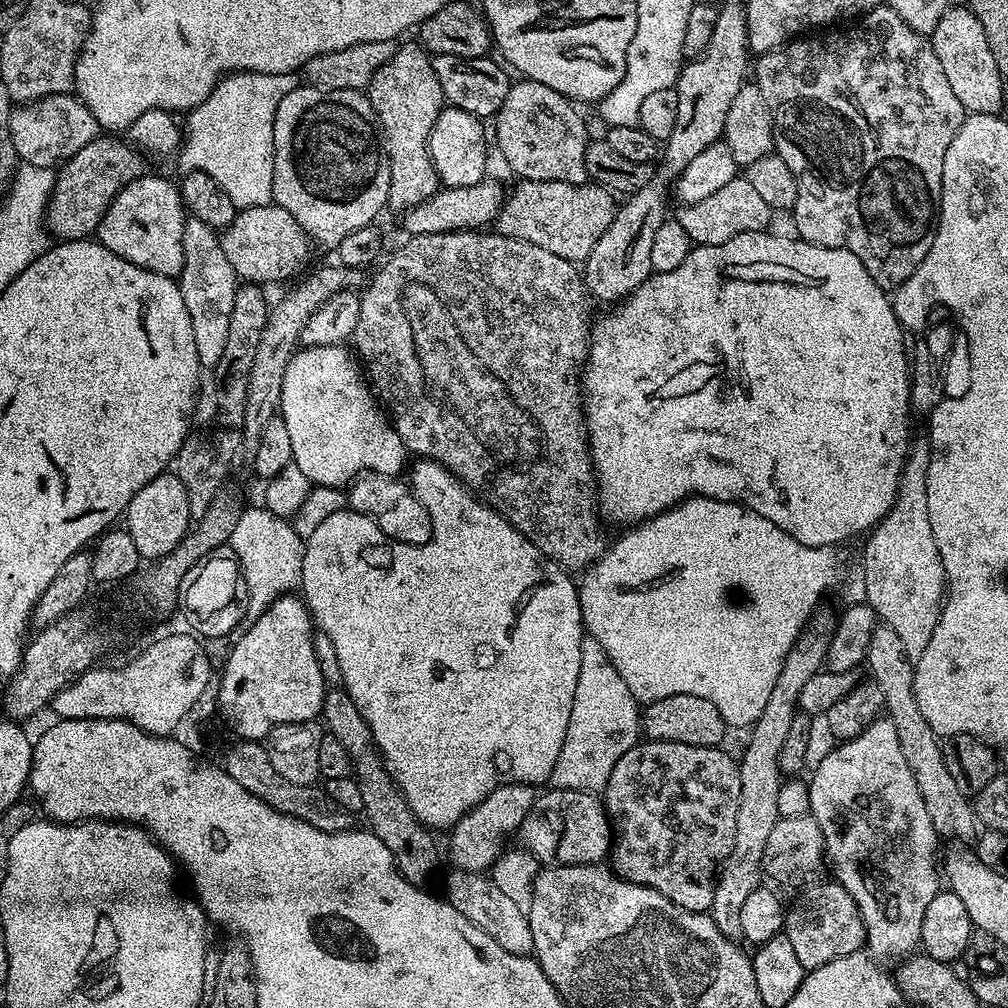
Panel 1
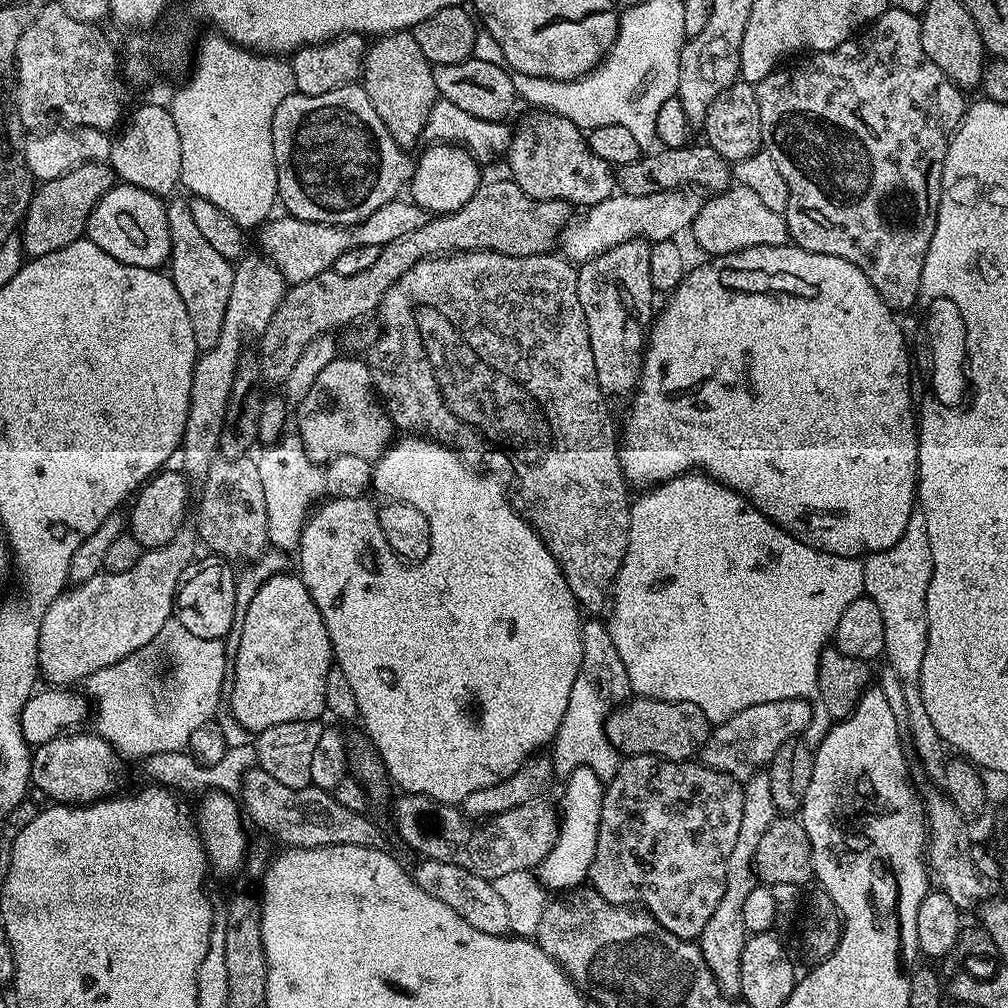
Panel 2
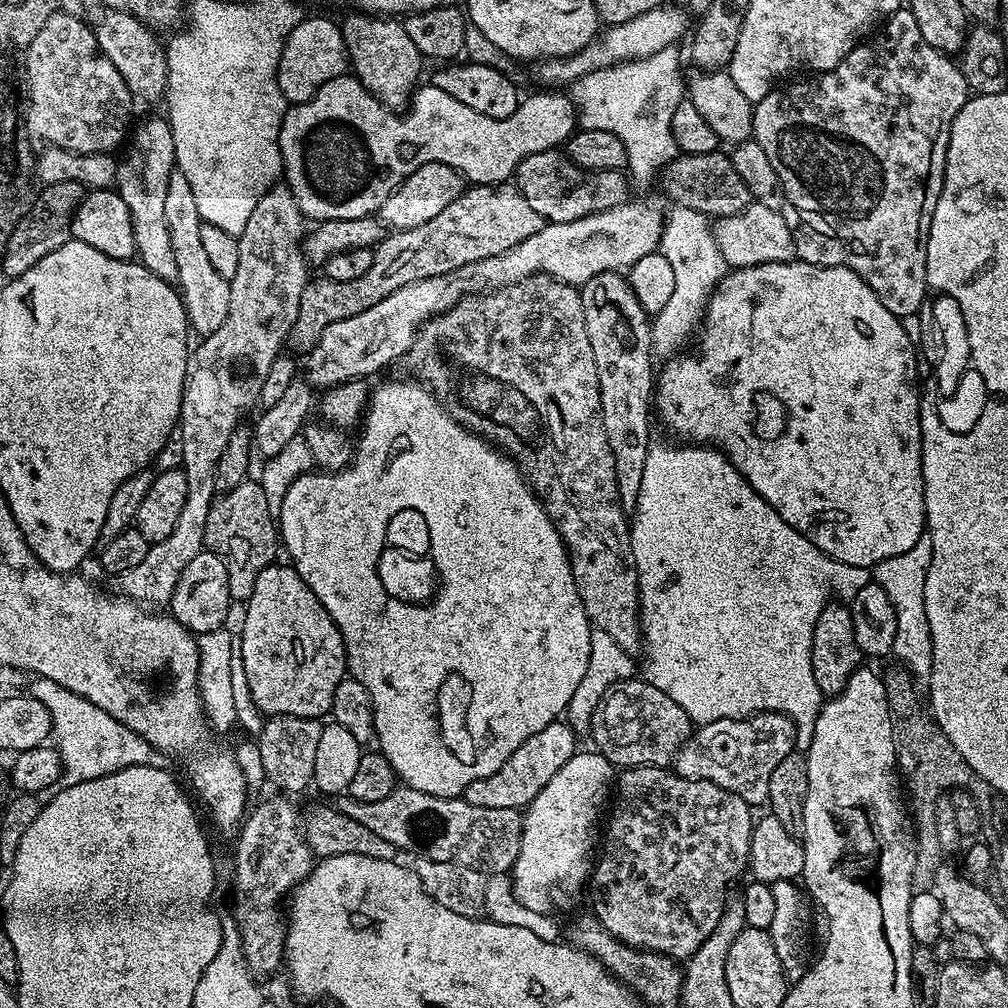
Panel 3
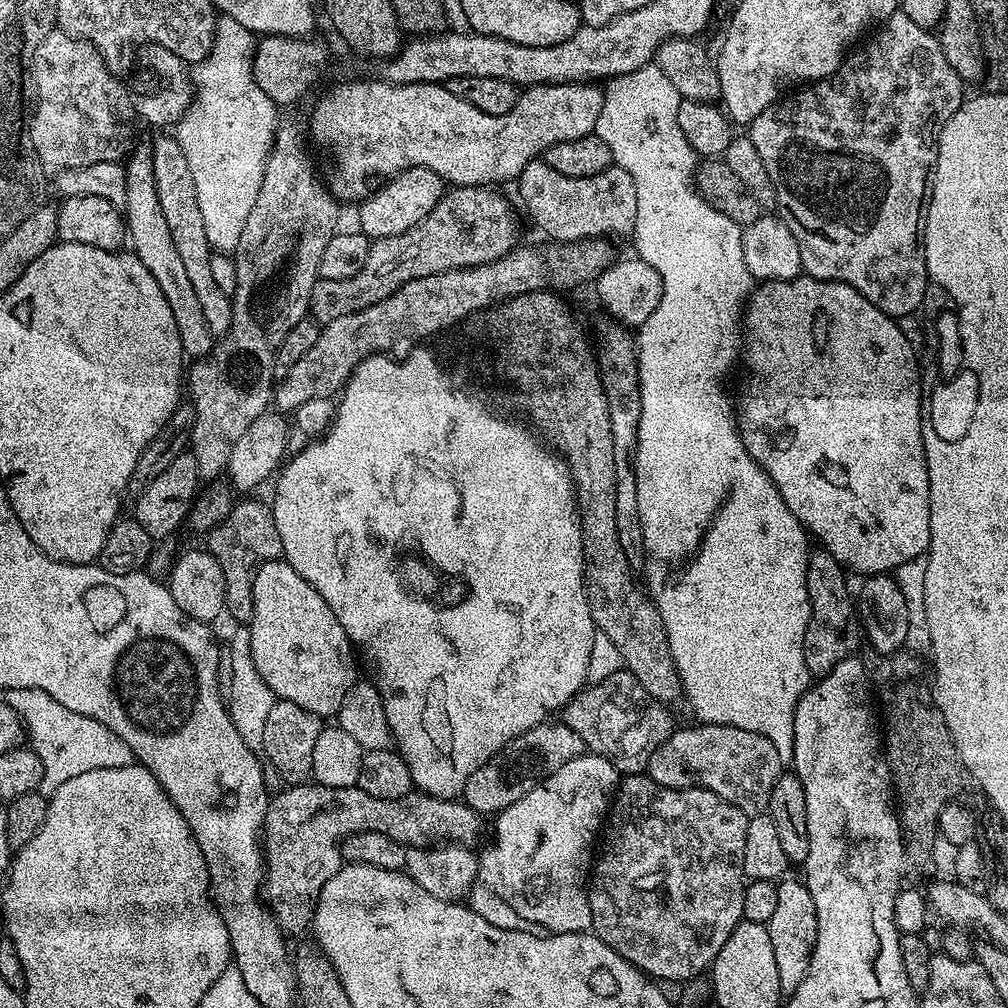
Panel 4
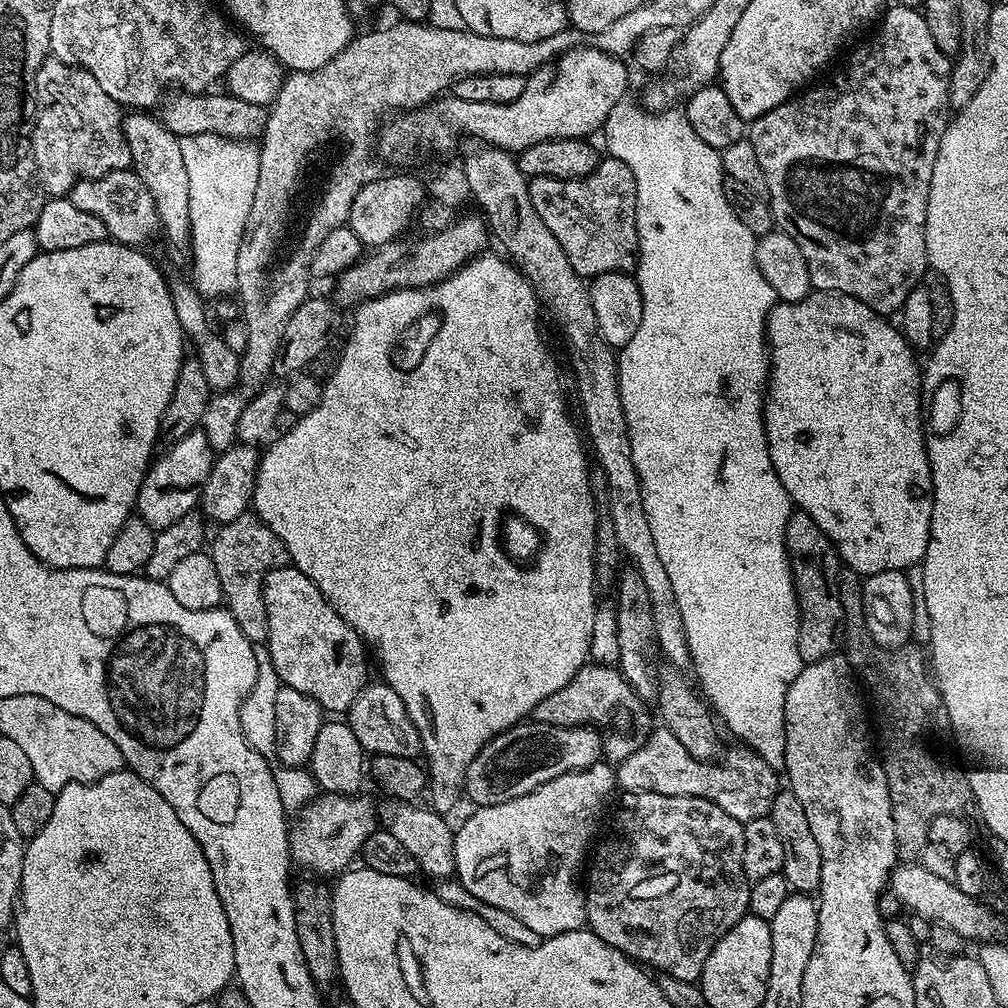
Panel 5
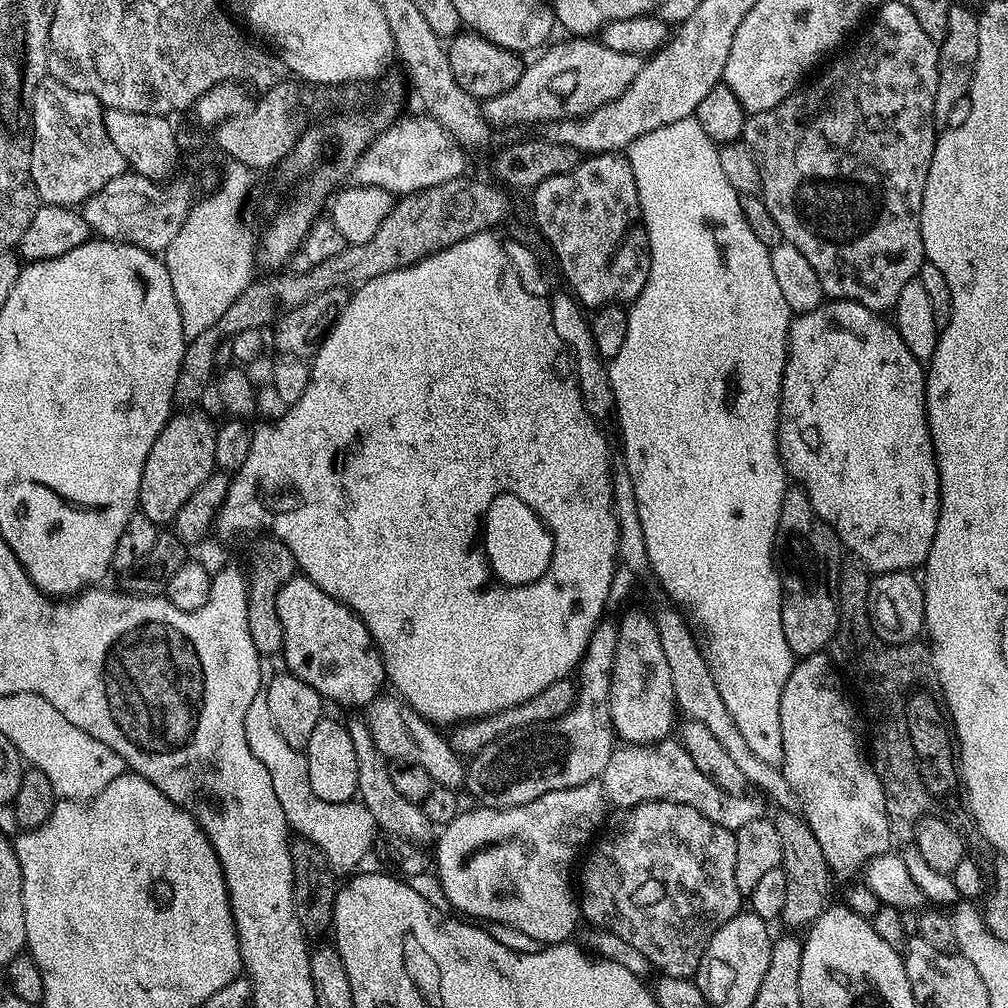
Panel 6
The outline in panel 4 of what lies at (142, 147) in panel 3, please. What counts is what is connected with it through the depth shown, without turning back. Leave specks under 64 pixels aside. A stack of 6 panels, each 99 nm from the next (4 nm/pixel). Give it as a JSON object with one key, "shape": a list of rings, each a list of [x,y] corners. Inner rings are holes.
{"shape":[[[144,146],[135,147],[129,153],[125,163],[126,202],[124,203],[125,227],[133,255],[139,259],[146,270],[153,275],[161,287],[162,294],[173,311],[174,322],[177,323],[178,334],[182,341],[185,355],[192,360],[203,359],[215,347],[215,339],[203,317],[202,306],[195,295],[194,286],[187,276],[186,266],[175,249],[174,238],[167,228],[163,217],[162,206],[159,205],[157,187],[154,183],[151,149]],[[132,244],[132,245],[131,245]]]}

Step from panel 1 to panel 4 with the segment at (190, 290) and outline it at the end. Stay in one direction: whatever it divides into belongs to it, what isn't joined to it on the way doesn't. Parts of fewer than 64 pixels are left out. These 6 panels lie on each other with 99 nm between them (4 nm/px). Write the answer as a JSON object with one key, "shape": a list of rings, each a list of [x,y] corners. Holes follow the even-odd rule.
{"shape":[[[175,135],[157,136],[160,137],[151,142],[150,149],[159,205],[162,206],[167,228],[174,238],[175,249],[178,250],[179,257],[186,266],[187,276],[190,277],[195,295],[202,306],[206,324],[213,337],[223,338],[228,335],[232,325],[232,297],[222,294],[218,282],[214,282],[210,271],[210,258],[214,255],[214,249],[206,238],[206,226],[202,222],[202,210],[198,210],[198,193],[194,191],[194,178],[190,174],[190,165],[186,162],[186,154],[182,154],[182,146],[178,146]]]}

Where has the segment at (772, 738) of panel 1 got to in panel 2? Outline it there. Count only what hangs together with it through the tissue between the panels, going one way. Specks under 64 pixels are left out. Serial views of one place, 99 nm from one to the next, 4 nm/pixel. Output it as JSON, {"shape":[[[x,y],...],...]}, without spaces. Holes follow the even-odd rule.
{"shape":[[[761,770],[751,776],[743,785],[743,790],[742,823],[738,829],[738,838],[734,842],[734,851],[730,853],[730,862],[726,862],[726,882],[722,898],[714,914],[710,914],[710,922],[706,922],[702,934],[698,937],[702,958],[706,958],[706,966],[714,974],[716,985],[725,996],[733,998],[740,996],[740,959],[744,943],[750,935],[742,915],[745,912],[744,904],[750,890],[758,887],[754,854],[758,854],[758,842],[766,835],[766,830],[770,830],[770,822],[774,822],[778,815],[767,771]]]}

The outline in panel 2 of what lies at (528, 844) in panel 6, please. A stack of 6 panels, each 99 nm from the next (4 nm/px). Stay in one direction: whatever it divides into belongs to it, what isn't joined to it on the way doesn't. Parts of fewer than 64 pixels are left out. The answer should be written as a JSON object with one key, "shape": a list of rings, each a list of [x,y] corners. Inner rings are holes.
{"shape":[[[586,767],[574,770],[564,781],[564,797],[558,803],[560,832],[556,835],[550,854],[538,869],[540,883],[545,889],[559,894],[565,890],[581,887],[588,880],[588,871],[594,862],[598,826],[602,814],[605,781],[600,780],[594,770]]]}

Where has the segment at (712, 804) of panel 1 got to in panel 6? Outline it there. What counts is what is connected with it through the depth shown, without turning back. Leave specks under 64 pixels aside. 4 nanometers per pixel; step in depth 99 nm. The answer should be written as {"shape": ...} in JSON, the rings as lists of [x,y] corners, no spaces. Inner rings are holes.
{"shape":[[[655,800],[613,811],[591,848],[584,869],[582,864],[578,872],[578,903],[583,919],[630,942],[649,959],[653,969],[661,968],[663,975],[695,977],[712,935],[742,908],[742,893],[734,876],[736,833],[710,822],[694,806]]]}

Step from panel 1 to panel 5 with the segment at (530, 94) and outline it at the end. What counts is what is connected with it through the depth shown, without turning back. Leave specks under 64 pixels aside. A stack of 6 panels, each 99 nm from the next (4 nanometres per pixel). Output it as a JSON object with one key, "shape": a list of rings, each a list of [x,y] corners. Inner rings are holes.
{"shape":[[[611,158],[601,159],[600,164],[586,178],[581,180],[559,180],[534,176],[529,179],[530,202],[538,210],[538,218],[546,222],[550,234],[558,238],[558,246],[570,258],[570,266],[580,276],[604,276],[607,272],[631,273],[638,264],[638,230],[636,229],[636,183],[634,173],[626,162]]]}

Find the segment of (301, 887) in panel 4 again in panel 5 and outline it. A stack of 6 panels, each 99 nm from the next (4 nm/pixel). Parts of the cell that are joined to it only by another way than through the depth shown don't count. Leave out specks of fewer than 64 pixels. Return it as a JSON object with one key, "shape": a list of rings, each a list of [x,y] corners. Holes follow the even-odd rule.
{"shape":[[[364,794],[317,795],[311,803],[299,810],[296,817],[297,820],[293,819],[288,829],[288,849],[292,851],[293,861],[308,871],[305,873],[320,878],[339,877],[355,861],[352,860],[355,856],[357,859],[370,834],[378,831],[376,808]]]}

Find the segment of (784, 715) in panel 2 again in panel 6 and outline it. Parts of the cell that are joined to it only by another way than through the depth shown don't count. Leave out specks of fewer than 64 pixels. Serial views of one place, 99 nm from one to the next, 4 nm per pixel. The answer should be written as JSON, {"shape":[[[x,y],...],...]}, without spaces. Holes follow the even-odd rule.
{"shape":[[[676,738],[659,740],[656,744],[624,744],[613,747],[610,762],[606,762],[606,770],[600,775],[598,783],[604,787],[605,801],[613,809],[633,808],[642,802],[655,800],[678,802],[694,806],[694,810],[706,814],[710,822],[734,833],[765,815],[765,801],[759,795],[735,796],[714,786],[714,782],[710,782],[710,778],[706,778],[706,774],[694,766],[690,754],[686,754]]]}

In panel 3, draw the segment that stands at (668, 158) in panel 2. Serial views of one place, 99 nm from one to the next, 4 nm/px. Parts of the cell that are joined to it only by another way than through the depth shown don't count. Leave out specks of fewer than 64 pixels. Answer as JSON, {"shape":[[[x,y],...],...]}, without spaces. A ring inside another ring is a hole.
{"shape":[[[717,150],[706,154],[677,155],[676,159],[664,165],[658,176],[660,188],[673,201],[673,205],[689,208],[695,212],[701,212],[709,218],[733,216],[753,203],[750,190],[742,178],[738,178],[738,172],[734,170],[731,155]]]}

